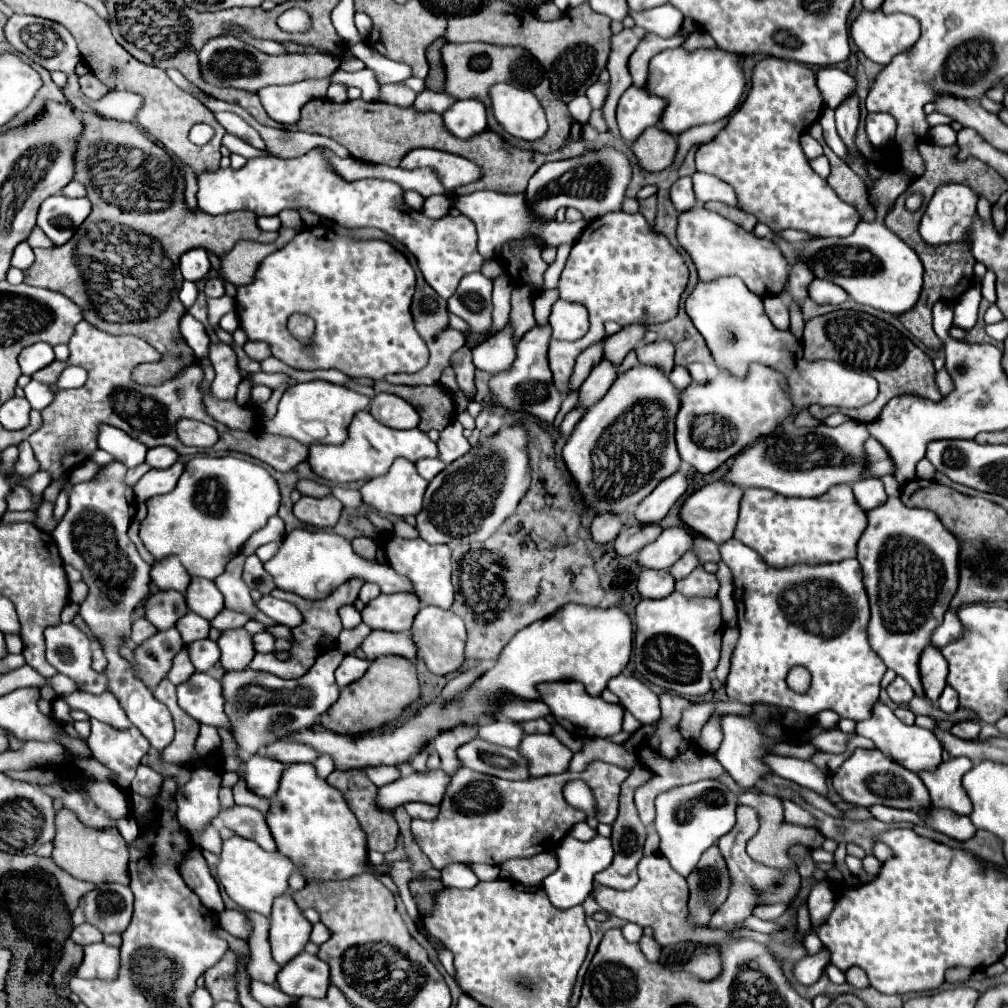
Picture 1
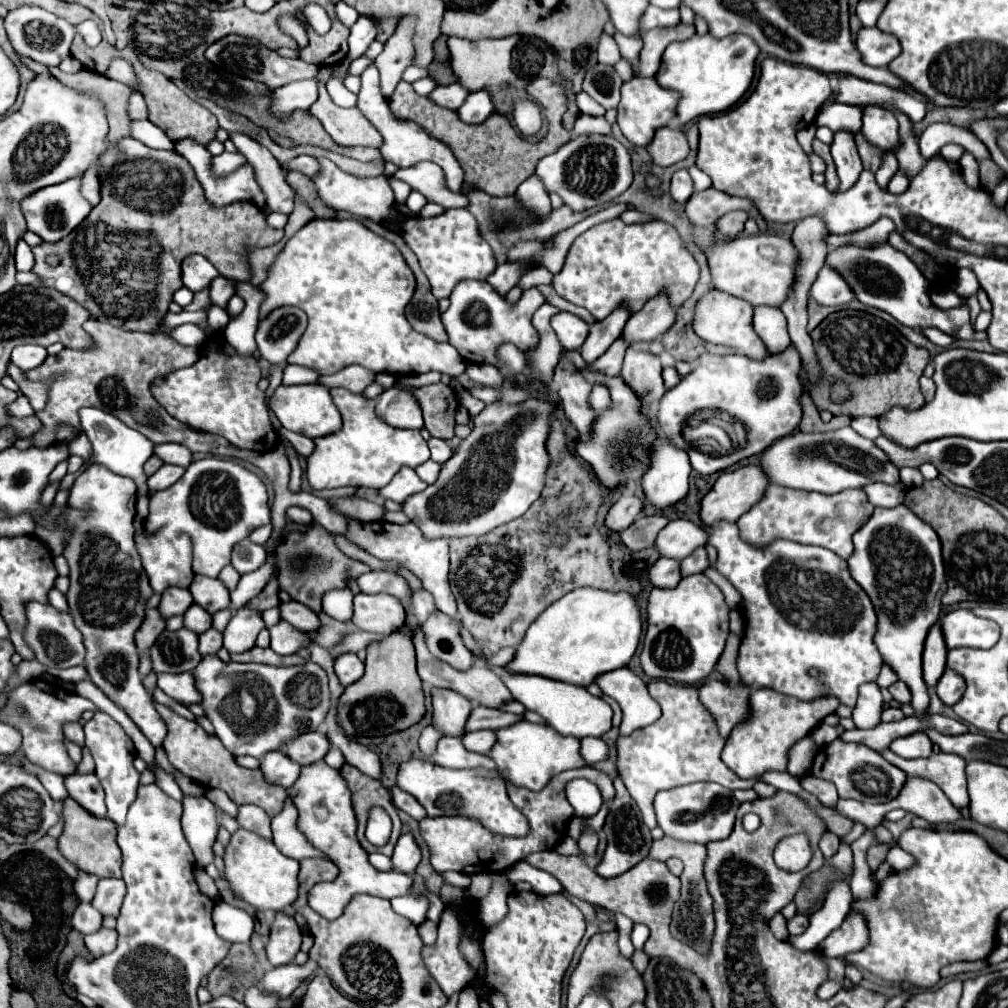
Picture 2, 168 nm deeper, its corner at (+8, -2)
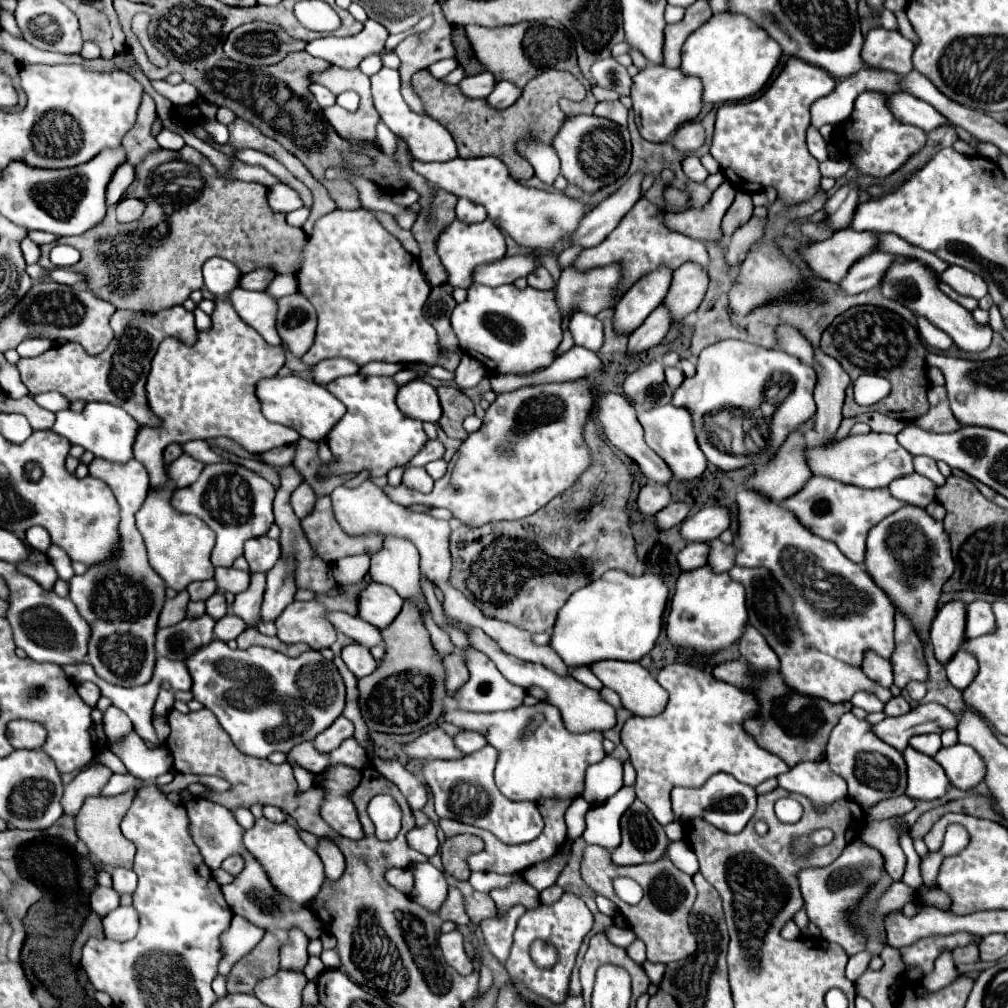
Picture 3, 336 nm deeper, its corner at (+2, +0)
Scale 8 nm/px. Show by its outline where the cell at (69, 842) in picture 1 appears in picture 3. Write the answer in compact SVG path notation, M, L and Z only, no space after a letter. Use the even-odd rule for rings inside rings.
M136 790L124 792L120 796L114 798L102 798L102 796L90 796L84 800L84 806L80 808L78 816L76 816L76 836L88 846L88 850L92 852L92 856L96 856L104 866L110 868L132 868L132 860L134 860L134 846L130 844L130 840L126 840L120 832L120 822L126 816L130 802L134 798Z

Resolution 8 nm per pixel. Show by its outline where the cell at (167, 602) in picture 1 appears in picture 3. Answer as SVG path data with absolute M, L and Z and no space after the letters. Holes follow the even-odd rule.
M204 580L204 582L188 584L186 590L190 594L190 600L196 602L196 600L208 600L208 596L212 596L216 592L216 586L214 586L214 580Z

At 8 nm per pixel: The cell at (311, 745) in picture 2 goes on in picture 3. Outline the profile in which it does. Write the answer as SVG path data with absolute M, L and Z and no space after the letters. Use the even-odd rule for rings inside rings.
M340 716L330 728L326 728L324 732L320 732L320 736L314 738L314 748L322 754L330 754L334 748L338 748L346 738L352 738L352 722L346 720L344 716Z

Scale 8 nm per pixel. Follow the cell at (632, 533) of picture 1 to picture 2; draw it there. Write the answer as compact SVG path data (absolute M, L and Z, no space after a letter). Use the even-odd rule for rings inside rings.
M640 516L632 526L628 526L620 536L622 542L630 550L644 550L654 546L658 532L668 524L670 520L664 516Z

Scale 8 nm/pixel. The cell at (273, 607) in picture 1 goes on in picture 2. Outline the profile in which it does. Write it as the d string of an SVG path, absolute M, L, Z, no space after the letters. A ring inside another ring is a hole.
M288 602L288 604L280 604L280 610L282 610L282 618L286 622L290 622L292 626L300 628L300 630L306 630L306 632L314 632L322 626L320 622L320 616L310 610L308 606L300 604L300 602Z

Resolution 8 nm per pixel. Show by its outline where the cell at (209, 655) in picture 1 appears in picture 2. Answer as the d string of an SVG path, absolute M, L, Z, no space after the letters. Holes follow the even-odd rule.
M210 628L210 630L206 630L206 634L200 634L198 650L202 656L216 654L220 648L222 648L222 632L218 632L216 628Z

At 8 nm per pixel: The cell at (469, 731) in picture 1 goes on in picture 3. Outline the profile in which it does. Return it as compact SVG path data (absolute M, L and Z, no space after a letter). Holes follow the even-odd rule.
M454 652L448 660L444 660L444 668L446 668L444 686L446 686L448 696L452 698L468 682L468 670L466 670L466 664L458 652Z

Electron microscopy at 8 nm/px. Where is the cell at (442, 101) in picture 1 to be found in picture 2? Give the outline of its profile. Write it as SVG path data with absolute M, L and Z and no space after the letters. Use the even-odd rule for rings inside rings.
M458 82L456 84L448 84L448 86L438 86L430 98L440 104L440 106L446 106L446 108L452 108L452 110L458 110L458 106L462 106L462 102L466 100L466 96L470 94L470 90L466 90L464 86L460 86Z

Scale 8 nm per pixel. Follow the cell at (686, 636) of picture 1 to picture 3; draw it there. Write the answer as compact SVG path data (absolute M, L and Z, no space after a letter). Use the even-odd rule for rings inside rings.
M708 566L682 572L676 580L676 590L666 616L666 638L680 652L712 656L740 638L748 622L746 598L742 584L730 580L728 574L714 574Z

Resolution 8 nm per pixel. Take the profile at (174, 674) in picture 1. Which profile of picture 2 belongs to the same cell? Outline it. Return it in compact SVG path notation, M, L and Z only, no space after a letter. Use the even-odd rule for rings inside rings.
M164 630L150 648L154 672L192 672L202 656L198 654L198 636L192 630Z

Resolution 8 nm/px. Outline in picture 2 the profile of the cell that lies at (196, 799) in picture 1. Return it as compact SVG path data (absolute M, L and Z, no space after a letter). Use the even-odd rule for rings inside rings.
M184 796L184 814L182 814L182 828L190 848L194 850L196 864L206 868L214 862L214 842L218 834L218 820L216 820L216 806L208 798L194 798Z

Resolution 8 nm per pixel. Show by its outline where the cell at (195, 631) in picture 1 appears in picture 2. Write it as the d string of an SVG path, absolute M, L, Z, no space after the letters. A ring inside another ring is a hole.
M192 604L184 614L184 626L196 634L202 634L212 626L212 614L202 610L202 606Z

